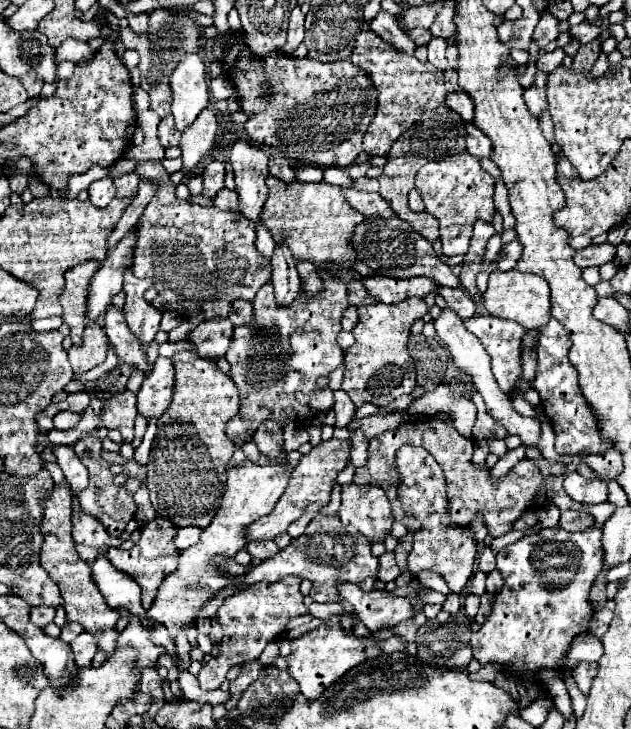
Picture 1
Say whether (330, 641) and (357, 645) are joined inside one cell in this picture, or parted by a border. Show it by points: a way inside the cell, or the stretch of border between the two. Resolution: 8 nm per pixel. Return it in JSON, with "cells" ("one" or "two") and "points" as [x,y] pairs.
{"cells":"one","points":[[344,643]]}

